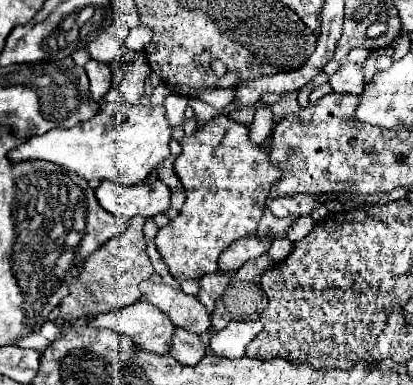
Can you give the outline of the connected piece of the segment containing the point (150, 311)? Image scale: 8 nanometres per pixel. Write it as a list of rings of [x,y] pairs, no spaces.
[[[139,301],[131,307],[125,307],[125,309],[119,309],[113,313],[97,315],[91,321],[79,319],[77,323],[79,325],[91,323],[93,327],[115,329],[115,331],[135,339],[135,343],[139,347],[143,347],[145,351],[151,351],[157,355],[169,353],[171,335],[175,333],[175,325],[167,319],[167,315],[163,315],[163,311],[159,311],[155,305],[151,305],[147,301]]]

